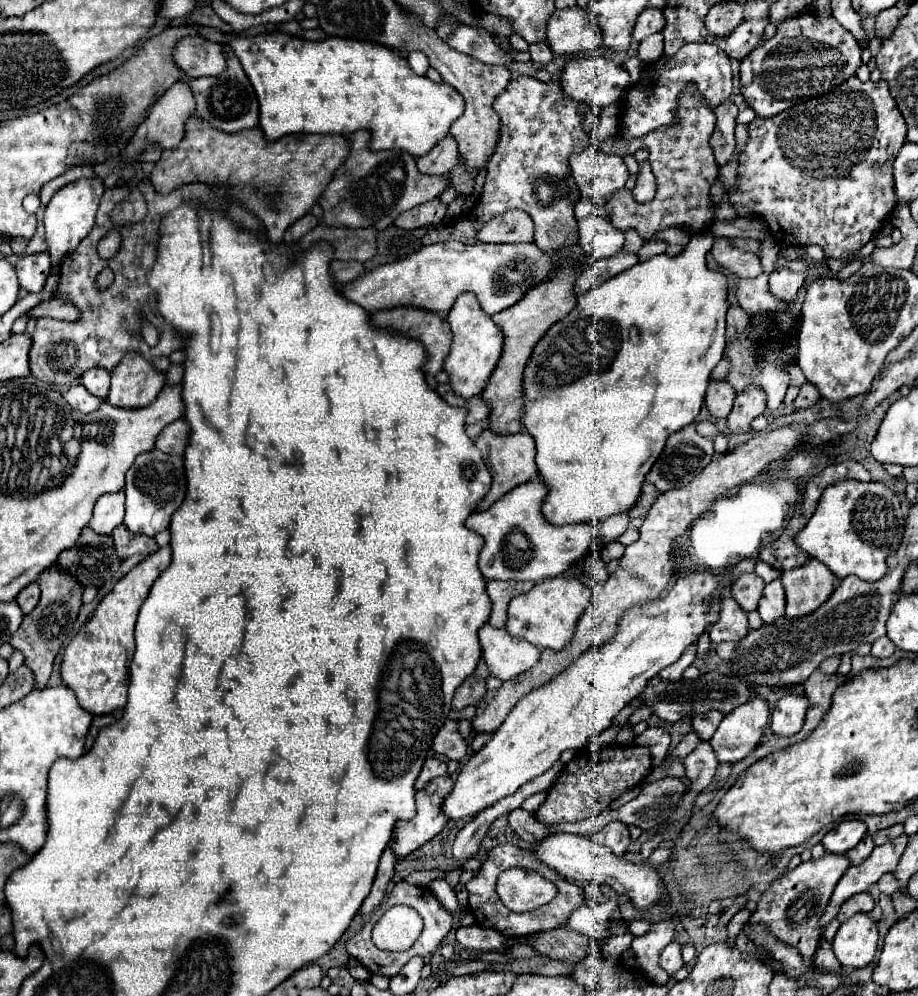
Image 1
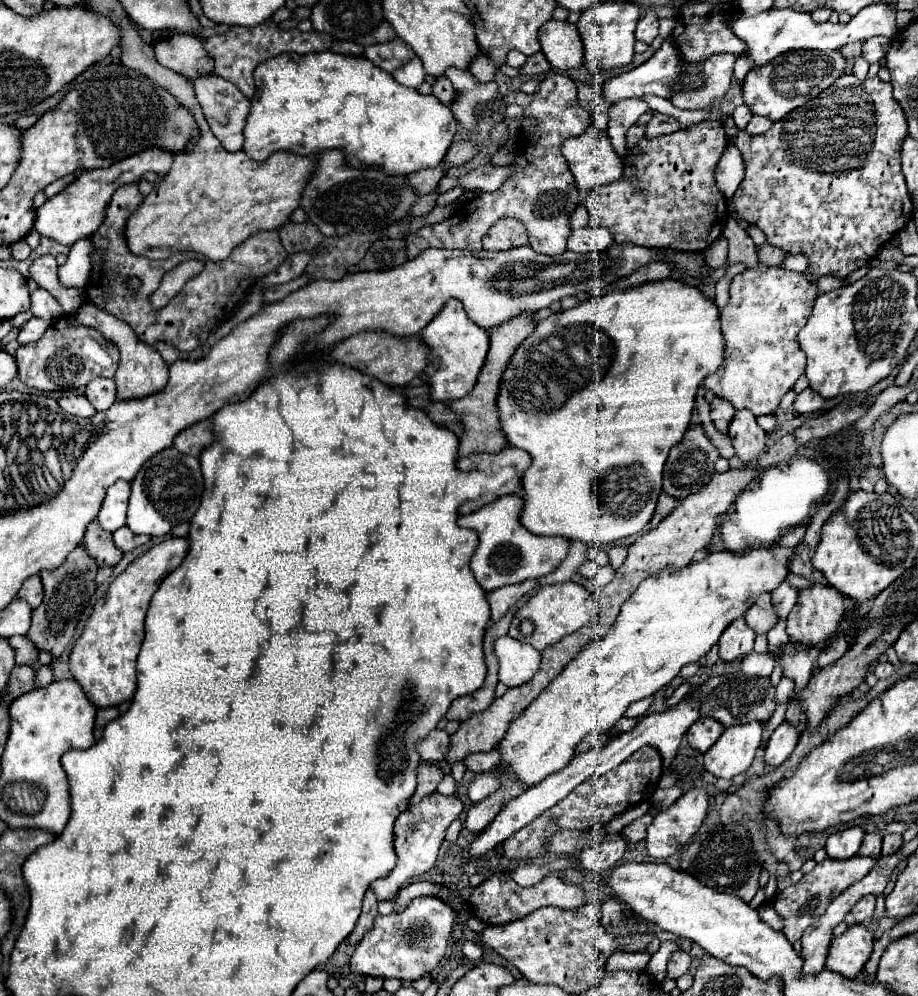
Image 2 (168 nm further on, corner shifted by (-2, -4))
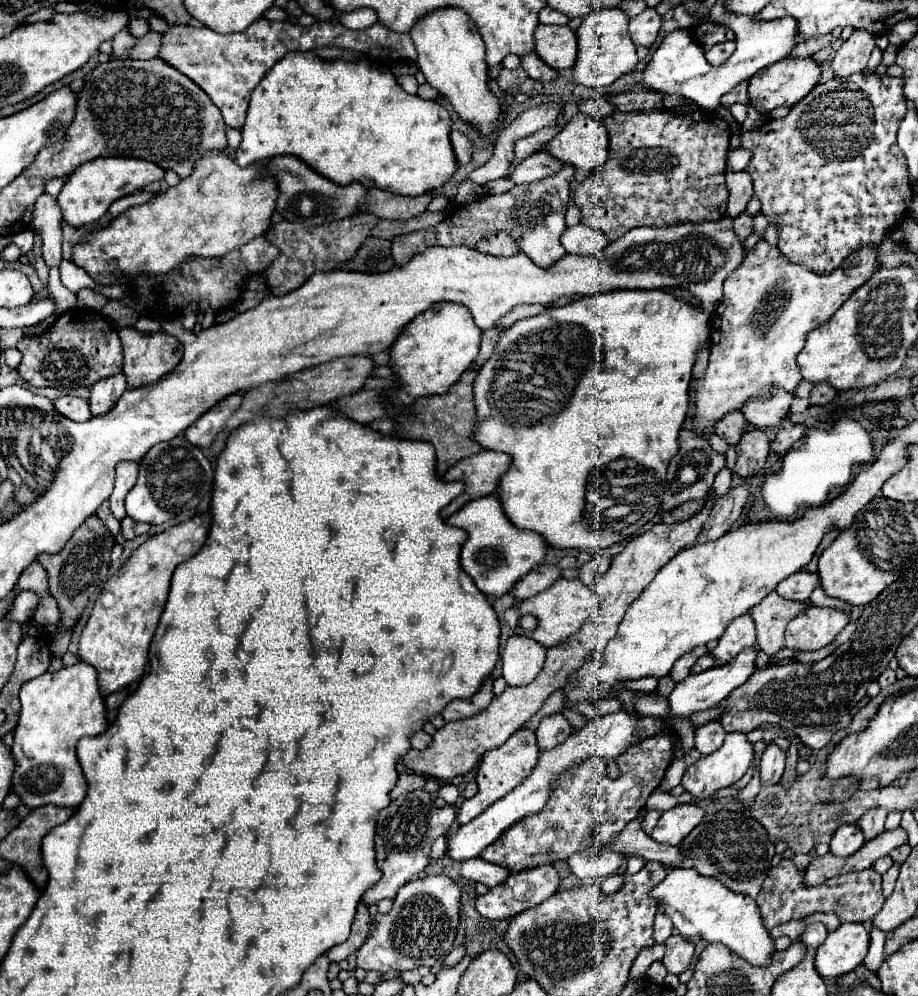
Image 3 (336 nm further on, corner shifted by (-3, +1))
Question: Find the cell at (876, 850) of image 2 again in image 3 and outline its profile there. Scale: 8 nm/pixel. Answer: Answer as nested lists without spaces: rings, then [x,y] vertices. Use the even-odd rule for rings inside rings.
[[[876,809],[876,811],[868,811],[864,813],[864,817],[860,817],[858,825],[864,831],[866,841],[878,837],[884,833],[884,821],[886,821],[886,811],[884,809]]]

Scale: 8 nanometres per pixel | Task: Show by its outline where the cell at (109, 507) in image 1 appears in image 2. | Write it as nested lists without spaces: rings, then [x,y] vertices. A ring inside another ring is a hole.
[[[117,480],[117,484],[113,484],[107,490],[107,496],[105,496],[101,512],[99,512],[99,522],[105,530],[115,532],[117,528],[125,526],[129,494],[131,494],[131,482],[125,482],[125,480]]]

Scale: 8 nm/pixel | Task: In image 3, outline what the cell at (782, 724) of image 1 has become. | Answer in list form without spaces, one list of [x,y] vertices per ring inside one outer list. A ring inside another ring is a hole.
[[[770,743],[762,755],[760,761],[760,777],[762,781],[768,783],[778,783],[782,773],[784,773],[784,763],[786,763],[786,751],[780,749],[778,745]]]

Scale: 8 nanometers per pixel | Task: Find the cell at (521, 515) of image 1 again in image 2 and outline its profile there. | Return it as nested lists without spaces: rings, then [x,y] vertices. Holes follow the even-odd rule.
[[[511,494],[489,502],[477,512],[459,516],[457,520],[461,528],[471,528],[479,536],[479,546],[471,556],[471,570],[485,592],[493,592],[497,588],[525,582],[531,578],[541,578],[553,572],[569,552],[569,540],[543,538],[527,532],[519,522],[521,510],[523,510],[523,498]]]

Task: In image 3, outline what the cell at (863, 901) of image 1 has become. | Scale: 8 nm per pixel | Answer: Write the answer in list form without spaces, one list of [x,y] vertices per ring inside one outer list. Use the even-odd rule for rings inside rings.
[[[782,859],[778,867],[772,867],[768,871],[768,877],[764,879],[764,885],[756,897],[758,909],[762,913],[762,921],[768,929],[786,923],[790,919],[800,919],[804,915],[810,915],[814,911],[824,911],[824,913],[836,913],[840,921],[858,921],[864,923],[872,919],[884,903],[882,895],[882,877],[874,869],[866,869],[860,873],[846,873],[836,877],[838,881],[832,881],[832,887],[804,887],[802,883],[802,871],[794,867],[790,859]]]

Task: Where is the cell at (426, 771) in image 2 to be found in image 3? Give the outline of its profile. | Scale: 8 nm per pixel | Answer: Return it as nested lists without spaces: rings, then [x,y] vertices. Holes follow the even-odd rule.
[[[402,773],[396,787],[392,789],[392,799],[396,799],[402,793],[410,793],[416,789],[422,789],[426,785],[426,777],[424,775],[416,775],[416,773]]]

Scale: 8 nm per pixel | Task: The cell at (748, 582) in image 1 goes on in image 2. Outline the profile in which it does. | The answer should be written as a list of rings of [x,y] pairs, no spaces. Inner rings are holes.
[[[761,594],[759,600],[749,608],[749,612],[745,614],[745,622],[757,632],[757,634],[767,634],[775,624],[777,624],[779,616],[773,610],[771,604],[771,594]]]

